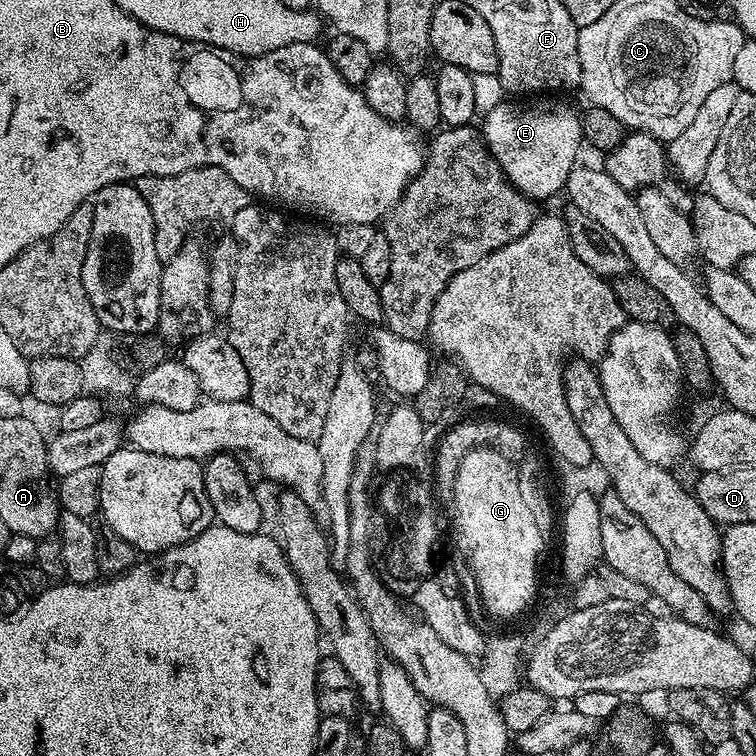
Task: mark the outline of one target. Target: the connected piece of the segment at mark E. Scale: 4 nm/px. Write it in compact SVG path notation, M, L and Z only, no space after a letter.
M544 98L541 104L532 104L527 108L524 104L509 104L509 102L500 103L495 106L494 109L489 112L483 113L482 120L484 120L484 128L482 127L482 139L488 146L488 152L493 156L498 162L498 166L504 171L504 176L510 181L516 189L524 196L529 196L532 200L537 202L543 202L543 200L548 200L551 198L555 192L563 193L565 191L566 185L568 183L568 175L571 174L573 168L577 167L578 160L576 160L576 155L580 152L580 144L582 148L582 141L584 140L584 125L582 123L581 113L575 112L568 104L563 104L563 99L560 98Z

